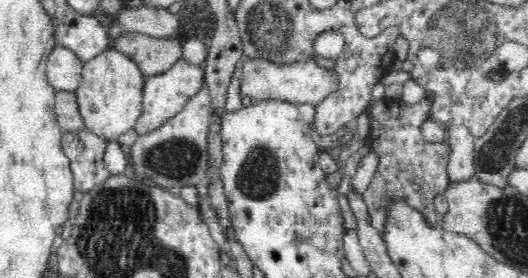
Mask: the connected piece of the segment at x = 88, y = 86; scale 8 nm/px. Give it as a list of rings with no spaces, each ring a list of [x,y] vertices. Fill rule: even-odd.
[[[112,44],[91,59],[82,62],[82,78],[76,91],[76,98],[84,126],[111,141],[132,129],[142,110],[146,78],[138,63]]]

